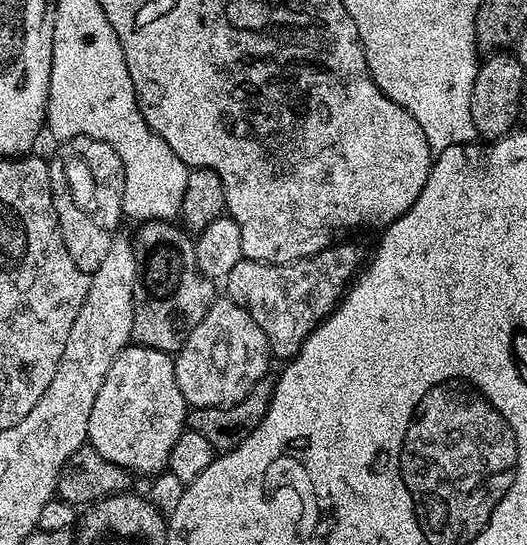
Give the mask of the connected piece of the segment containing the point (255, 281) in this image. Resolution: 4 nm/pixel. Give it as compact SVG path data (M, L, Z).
M340 241L293 263L259 263L243 258L230 269L227 298L233 299L262 329L273 356L287 361L298 353L309 333L335 309L362 267L360 251L352 241Z

